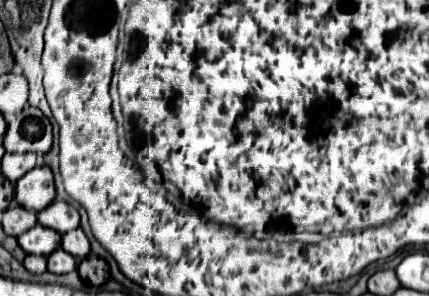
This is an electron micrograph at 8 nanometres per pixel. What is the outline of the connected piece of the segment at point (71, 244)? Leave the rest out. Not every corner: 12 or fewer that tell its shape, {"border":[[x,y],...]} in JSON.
{"border":[[82,228],[62,234],[62,248],[76,260],[90,254]]}

